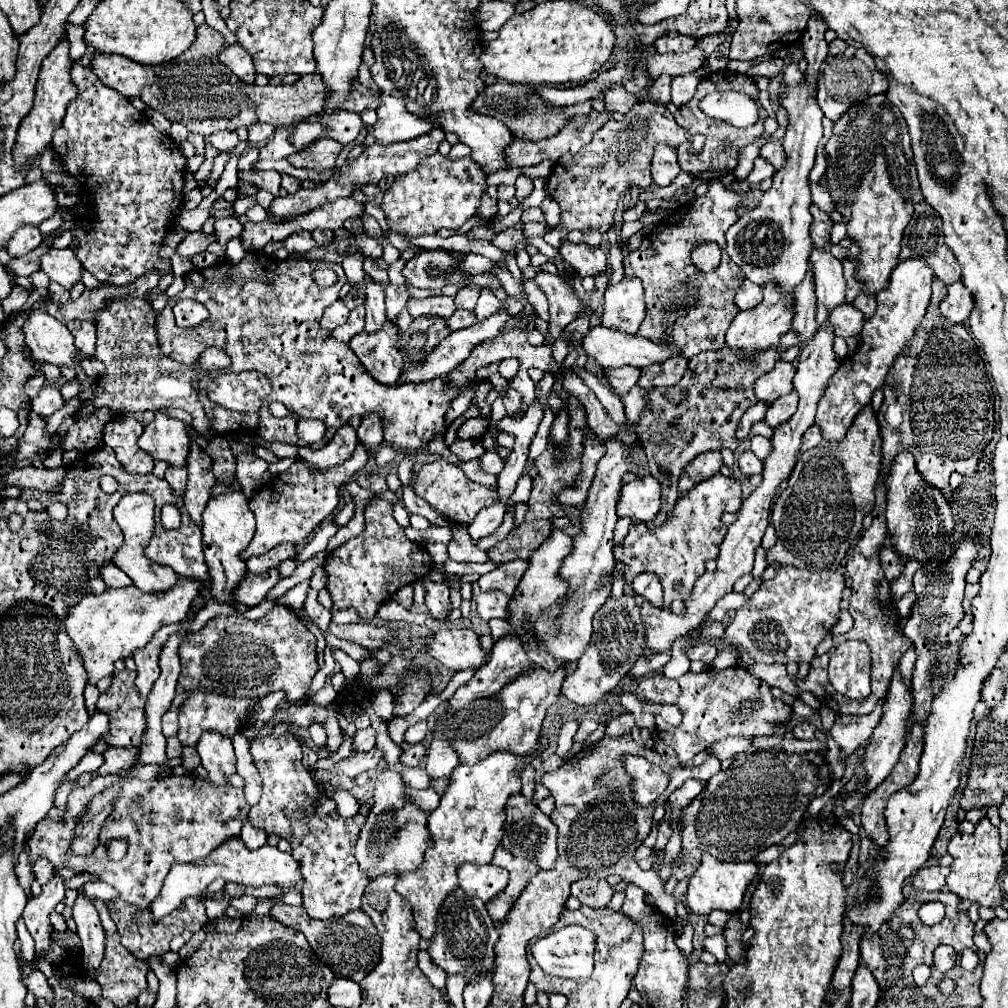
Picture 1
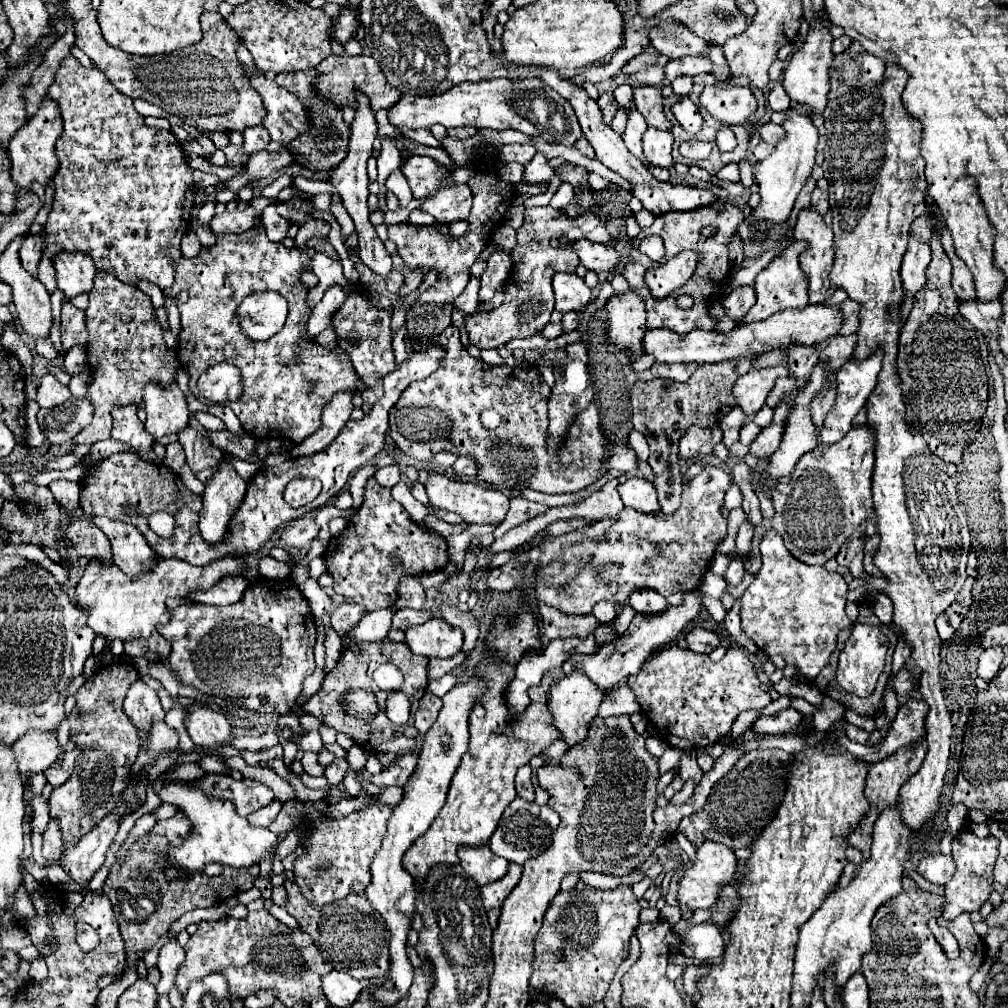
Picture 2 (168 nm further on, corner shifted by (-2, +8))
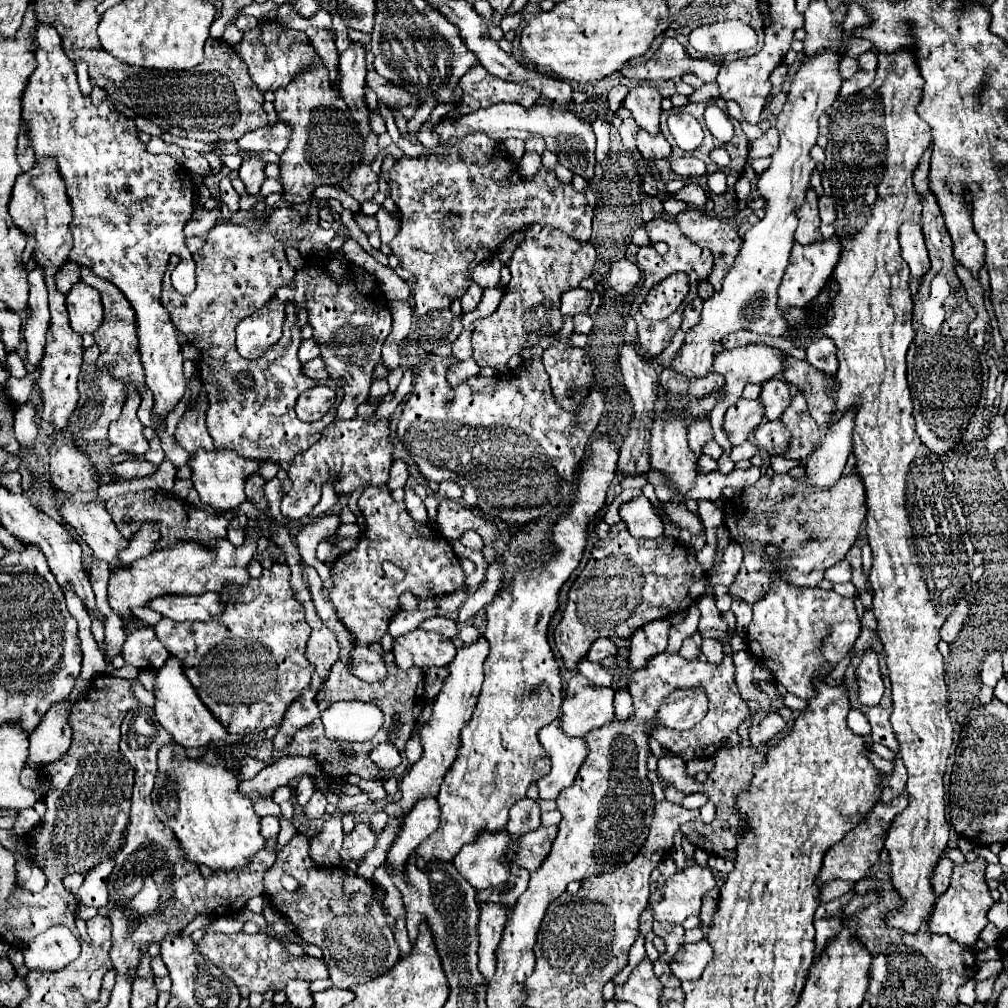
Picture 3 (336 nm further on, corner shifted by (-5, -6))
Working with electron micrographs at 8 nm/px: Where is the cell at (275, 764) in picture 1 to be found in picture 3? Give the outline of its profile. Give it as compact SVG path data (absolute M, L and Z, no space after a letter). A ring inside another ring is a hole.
M359 822L351 834L345 836L341 848L341 860L363 860L367 852L377 846L377 834L369 822Z

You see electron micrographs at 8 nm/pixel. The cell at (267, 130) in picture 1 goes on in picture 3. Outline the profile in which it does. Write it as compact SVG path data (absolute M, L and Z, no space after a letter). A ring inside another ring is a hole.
M247 152L243 156L243 164L239 168L239 178L245 182L245 188L249 194L257 194L265 176L265 166L267 162L257 154L257 152Z

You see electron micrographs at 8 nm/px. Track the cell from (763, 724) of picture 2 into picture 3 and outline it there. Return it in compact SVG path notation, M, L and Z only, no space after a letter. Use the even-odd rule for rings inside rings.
M773 712L765 720L761 720L757 726L749 728L749 744L755 750L759 750L763 744L769 744L785 728L787 728L787 722L777 712Z

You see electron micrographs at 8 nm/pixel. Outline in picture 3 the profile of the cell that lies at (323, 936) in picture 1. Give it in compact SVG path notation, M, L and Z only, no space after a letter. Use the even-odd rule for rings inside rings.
M301 832L277 854L275 864L265 874L265 892L271 896L271 904L293 922L295 932L305 942L317 944L323 950L323 962L329 968L335 988L351 988L353 984L375 980L401 960L383 906L377 902L379 892L373 886L353 872L317 866L309 858L309 842ZM285 874L295 876L303 884L303 890L287 892L281 886Z

